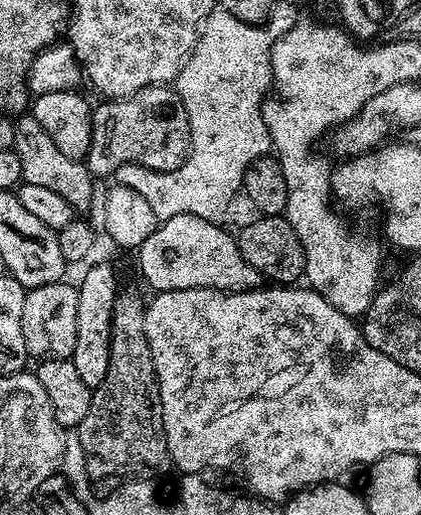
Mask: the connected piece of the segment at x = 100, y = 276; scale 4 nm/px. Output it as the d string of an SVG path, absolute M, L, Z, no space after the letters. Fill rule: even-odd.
M94 265L82 277L82 285L77 286L78 304L76 305L76 347L72 360L80 380L95 390L109 369L110 351L110 313L113 301L120 290L118 277L110 265Z

